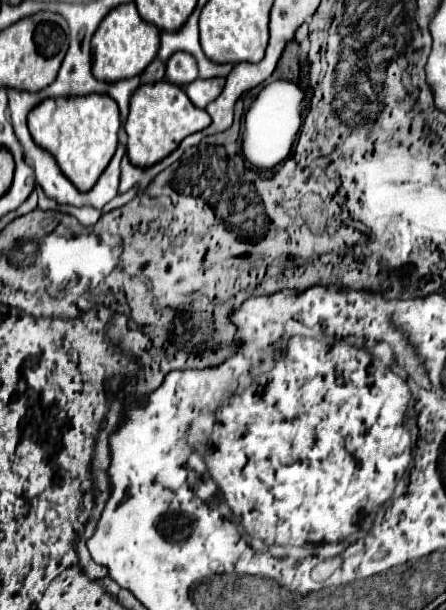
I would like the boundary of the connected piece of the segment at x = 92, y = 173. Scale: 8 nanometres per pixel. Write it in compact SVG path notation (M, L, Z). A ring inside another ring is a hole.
M90 93L84 97L58 97L42 101L28 113L28 129L34 141L54 155L64 175L80 191L88 191L104 173L116 151L120 111L112 97L102 93Z

